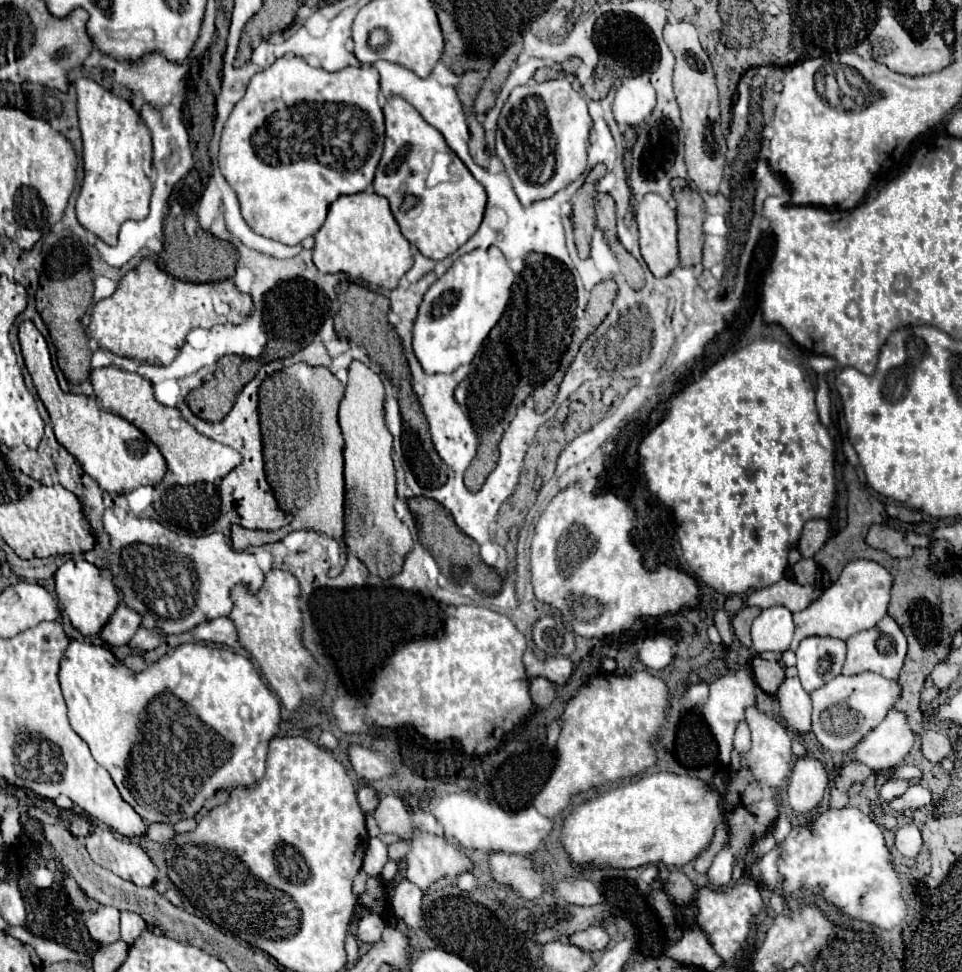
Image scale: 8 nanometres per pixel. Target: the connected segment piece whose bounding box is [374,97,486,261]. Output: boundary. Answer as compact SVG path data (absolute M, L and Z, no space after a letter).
M390 97L386 101L384 117L386 143L376 169L374 189L378 195L388 199L392 215L402 229L402 235L422 255L434 261L446 259L458 247L462 247L480 227L486 207L486 191L482 191L482 185L470 175L470 171L466 171L466 165L460 163L458 157L454 157L452 171L462 175L462 179L458 183L446 183L428 189L426 175L432 165L434 153L450 151L444 135L428 125L422 115L402 97Z

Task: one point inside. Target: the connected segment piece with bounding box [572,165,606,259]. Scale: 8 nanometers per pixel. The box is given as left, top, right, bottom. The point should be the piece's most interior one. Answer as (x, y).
(583, 217)

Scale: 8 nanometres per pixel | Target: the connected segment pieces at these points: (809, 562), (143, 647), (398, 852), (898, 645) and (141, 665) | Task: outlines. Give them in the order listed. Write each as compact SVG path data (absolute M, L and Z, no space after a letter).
M800 559L798 563L790 565L790 575L800 585L812 585L816 575L816 563L814 559Z
M138 629L128 645L130 649L136 649L136 651L150 651L150 649L156 649L162 639L164 637L156 629Z
M402 841L402 843L394 843L394 845L390 845L390 847L388 847L390 859L396 861L396 863L398 863L398 861L404 861L408 849L410 849L410 847L408 847L408 843L404 843L404 841Z
M890 615L882 617L876 627L852 635L846 641L846 647L848 647L848 651L846 651L846 661L842 667L844 675L858 675L864 671L872 671L886 679L896 679L902 669L904 657L906 657L906 637Z
M128 655L124 661L122 661L126 667L130 667L134 673L138 673L138 671L144 671L146 669L146 661L142 659L142 655Z

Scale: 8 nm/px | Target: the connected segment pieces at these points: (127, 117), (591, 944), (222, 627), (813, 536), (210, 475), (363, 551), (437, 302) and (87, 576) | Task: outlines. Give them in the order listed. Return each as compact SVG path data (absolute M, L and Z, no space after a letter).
M92 79L76 81L78 93L78 117L84 141L84 183L76 199L76 217L80 225L96 233L104 243L118 243L118 231L128 219L146 219L152 195L152 139L148 127L142 123L138 111L122 97L106 91Z
M590 925L584 931L578 931L568 937L568 941L584 951L600 951L610 943L610 933L602 925Z
M218 617L218 619L196 625L192 629L192 637L202 643L216 643L226 647L232 647L238 641L236 627L228 617Z
M812 519L806 523L800 543L798 543L798 551L802 557L814 557L814 553L826 543L828 539L828 531L830 525L826 519Z
M102 367L92 369L90 381L94 385L98 405L104 411L120 415L136 425L164 455L168 473L162 483L154 487L154 509L162 521L194 535L200 535L212 527L220 513L220 481L242 463L242 455L236 449L198 433L190 423L186 423L186 419L182 419L178 409L160 405L154 399L152 383L138 373L128 373L118 367Z
M352 361L348 373L348 387L346 395L340 403L340 429L346 441L344 447L344 479L346 479L346 535L344 541L348 549L356 553L356 557L368 567L372 575L380 579L390 579L402 571L406 555L412 551L414 541L410 529L396 517L394 501L396 501L396 477L394 477L394 463L392 463L392 435L384 421L384 385L380 377L360 361Z
M488 247L488 249L474 249L470 253L460 256L452 267L426 291L424 301L418 309L418 319L414 323L414 353L422 365L422 369L428 375L434 373L452 373L460 365L470 365L474 355L478 353L480 345L492 331L492 327L498 323L502 317L508 299L510 299L510 287L516 279L516 275L510 267L502 251L498 247Z
M74 557L58 567L58 571L54 573L54 581L56 581L54 587L56 587L58 601L62 603L64 613L70 617L72 625L86 637L98 635L120 601L120 593L116 591L112 579L108 575L102 577L100 569L88 563L84 557Z

